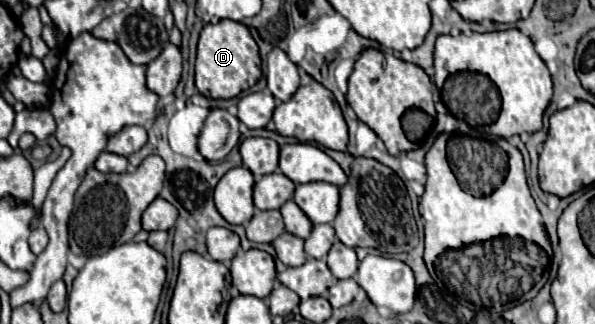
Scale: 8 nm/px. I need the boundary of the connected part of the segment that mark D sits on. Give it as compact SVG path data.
M222 19L216 25L204 25L196 55L196 87L204 97L230 99L240 95L263 76L260 65L259 47L246 25L228 19Z

